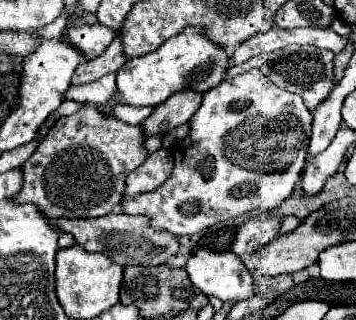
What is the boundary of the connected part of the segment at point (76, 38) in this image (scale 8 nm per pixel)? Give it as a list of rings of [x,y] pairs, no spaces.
[[[84,25],[84,27],[74,27],[70,29],[70,43],[80,47],[82,51],[86,51],[88,59],[90,57],[98,57],[100,53],[104,53],[104,49],[108,47],[108,43],[114,39],[114,31],[104,27],[104,25]]]

